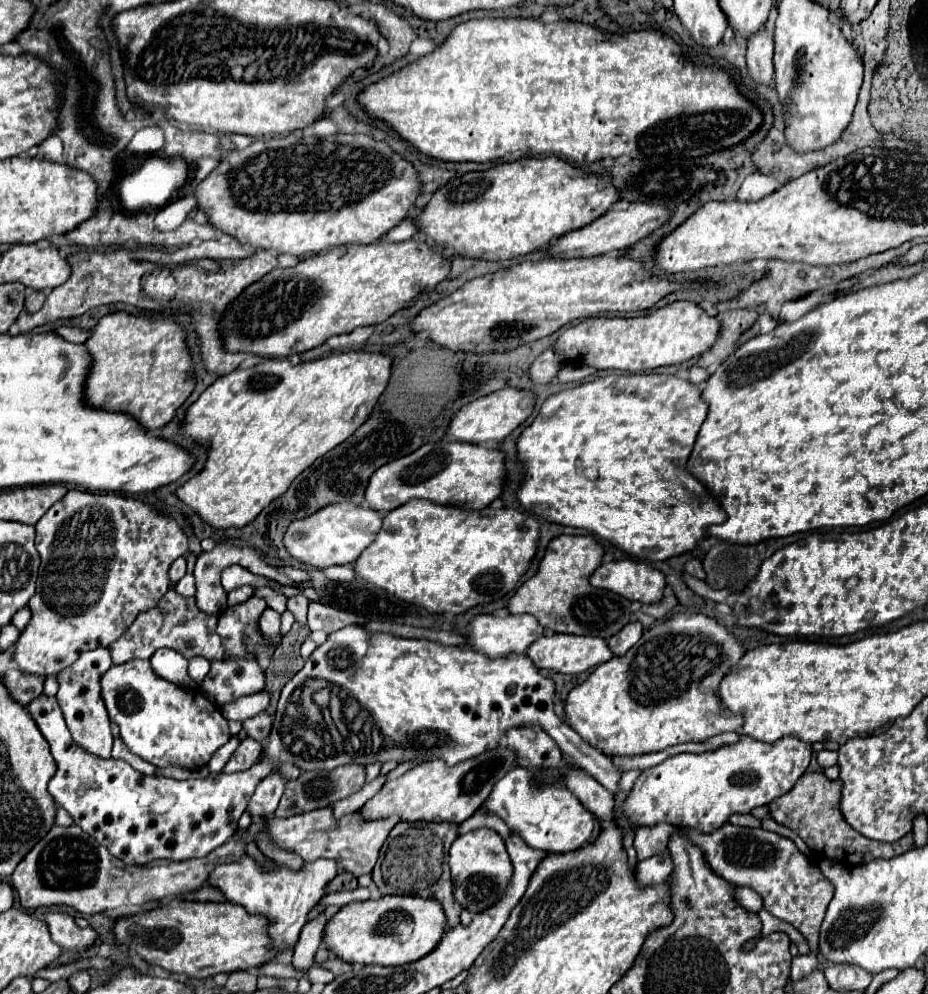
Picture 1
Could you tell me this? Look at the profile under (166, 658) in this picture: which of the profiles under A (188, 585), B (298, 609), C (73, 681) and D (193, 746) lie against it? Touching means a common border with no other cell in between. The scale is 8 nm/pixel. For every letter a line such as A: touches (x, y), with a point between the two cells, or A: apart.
A: apart
B: apart
C: apart
D: touches (168, 680)

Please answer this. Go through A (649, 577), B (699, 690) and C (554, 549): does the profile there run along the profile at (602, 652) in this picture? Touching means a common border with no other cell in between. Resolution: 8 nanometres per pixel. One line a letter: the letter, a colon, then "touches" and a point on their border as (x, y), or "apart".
A: apart
B: touches (604, 662)
C: touches (577, 634)

